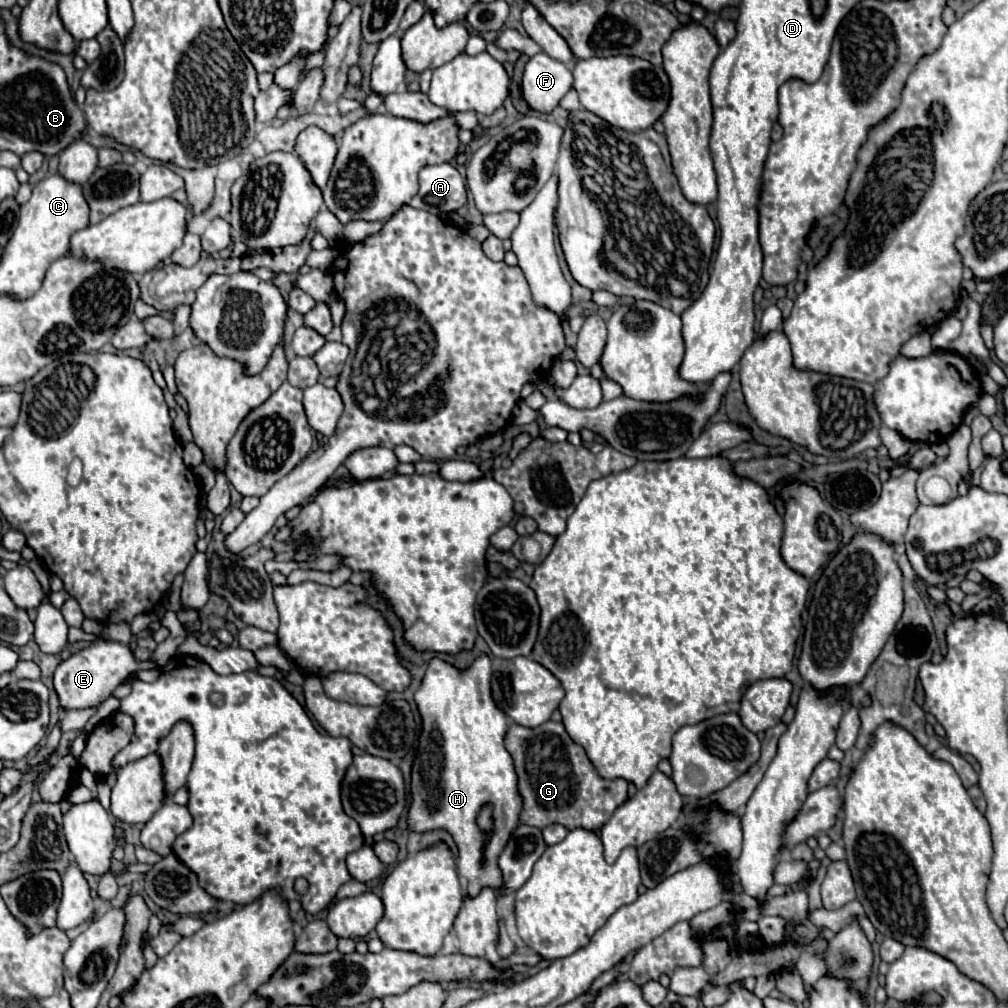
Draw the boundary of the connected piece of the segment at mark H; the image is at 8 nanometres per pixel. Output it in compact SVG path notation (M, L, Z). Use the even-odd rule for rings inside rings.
M485 653L479 655L469 669L459 669L439 657L433 657L427 665L419 689L415 691L415 703L423 727L419 735L419 749L415 753L411 767L411 807L407 811L407 827L415 833L443 829L453 837L459 849L457 871L467 881L467 897L477 897L485 887L491 887L497 895L501 895L501 891L505 889L505 881L501 879L497 859L505 849L509 835L519 827L521 815L521 793L517 791L517 773L513 757L505 749L507 715L493 703L491 675L491 659ZM485 805L493 809L493 829L489 837L477 825L477 815Z

